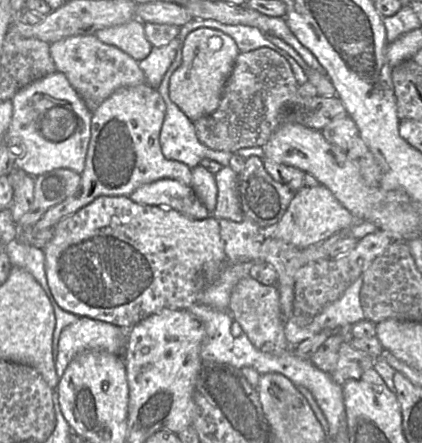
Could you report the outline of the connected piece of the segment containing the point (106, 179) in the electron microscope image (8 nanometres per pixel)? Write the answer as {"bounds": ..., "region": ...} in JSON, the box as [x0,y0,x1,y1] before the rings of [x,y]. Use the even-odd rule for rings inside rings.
{"bounds":[32,84,192,230],"region":[[[140,84],[136,86],[123,87],[115,91],[111,96],[109,96],[94,112],[92,112],[91,120],[91,137],[88,144],[88,150],[86,154],[85,167],[82,173],[80,173],[81,180],[77,191],[63,202],[51,207],[42,218],[37,221],[32,227],[35,230],[44,230],[48,228],[54,228],[54,226],[67,216],[70,216],[93,202],[96,198],[100,196],[129,196],[135,189],[139,186],[147,183],[157,181],[159,179],[175,179],[185,185],[192,185],[192,170],[182,162],[167,159],[161,151],[159,136],[161,132],[161,127],[166,114],[166,105],[162,97],[159,95],[157,90],[151,88],[147,84]]]}

